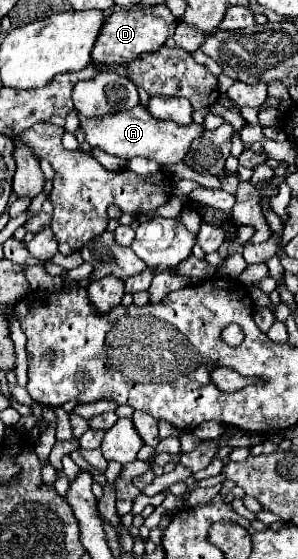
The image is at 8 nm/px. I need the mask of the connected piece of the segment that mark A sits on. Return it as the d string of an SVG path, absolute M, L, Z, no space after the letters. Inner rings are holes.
M142 105L130 109L128 113L116 113L112 117L104 117L98 121L90 121L86 117L84 119L80 117L80 121L86 131L86 141L92 147L100 147L102 151L122 157L122 159L146 157L146 159L156 161L158 165L184 161L184 157L190 151L190 143L204 133L204 125L192 123L188 127L178 127L178 125L172 125L172 121L160 121L152 117Z

